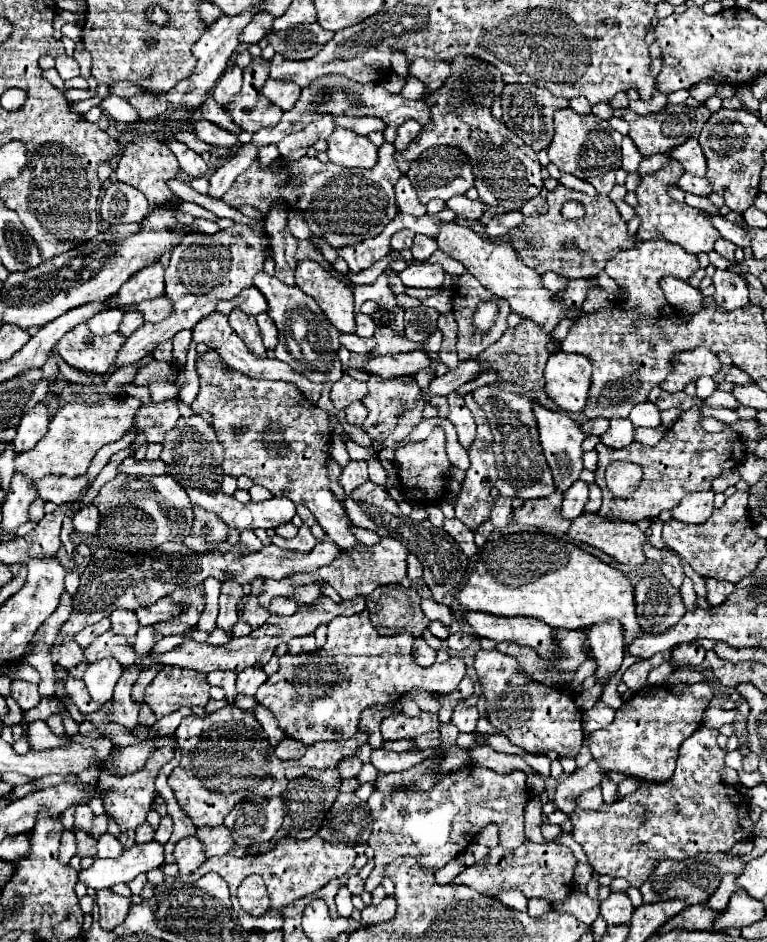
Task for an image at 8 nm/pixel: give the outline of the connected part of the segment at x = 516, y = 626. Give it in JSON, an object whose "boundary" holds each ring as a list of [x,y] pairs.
{"boundary":[[[467,612],[467,624],[485,638],[491,640],[513,640],[523,646],[531,646],[539,656],[551,656],[551,628],[535,618],[507,618],[491,616],[485,612]]]}

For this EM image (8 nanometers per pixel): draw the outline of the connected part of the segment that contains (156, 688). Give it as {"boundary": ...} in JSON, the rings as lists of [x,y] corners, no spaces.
{"boundary":[[[175,666],[163,668],[155,676],[153,684],[147,686],[144,699],[144,703],[157,714],[157,718],[167,716],[167,714],[179,710],[181,706],[189,706],[189,708],[201,706],[201,708],[205,708],[207,702],[209,702],[209,684],[205,682],[205,674],[195,672],[195,670],[187,670],[187,668],[175,668]]]}

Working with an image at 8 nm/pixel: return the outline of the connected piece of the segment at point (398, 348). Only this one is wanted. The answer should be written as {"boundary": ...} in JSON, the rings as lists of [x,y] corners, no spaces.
{"boundary":[[[389,324],[377,326],[373,336],[377,338],[377,346],[373,348],[371,356],[397,354],[397,352],[407,352],[407,350],[419,350],[419,348],[425,348],[425,342],[411,342],[411,340],[407,340],[405,334],[397,334]]]}

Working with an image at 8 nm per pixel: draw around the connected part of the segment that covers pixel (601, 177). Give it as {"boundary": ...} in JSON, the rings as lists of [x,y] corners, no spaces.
{"boundary":[[[571,108],[555,112],[555,136],[547,148],[549,160],[561,170],[591,182],[599,194],[609,194],[615,186],[615,172],[621,168],[623,134],[609,128],[609,122],[595,114],[577,114]]]}

